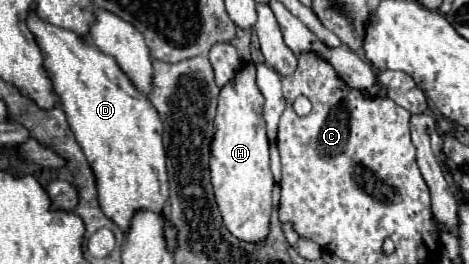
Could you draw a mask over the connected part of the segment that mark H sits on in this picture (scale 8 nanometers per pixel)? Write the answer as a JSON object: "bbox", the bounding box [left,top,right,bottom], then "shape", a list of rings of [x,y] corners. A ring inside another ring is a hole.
{"bbox":[211,65,273,245],"shape":[[[245,65],[235,75],[235,83],[229,83],[219,93],[219,107],[215,117],[215,137],[211,141],[211,183],[217,207],[221,211],[223,223],[231,235],[241,241],[251,241],[255,245],[263,245],[269,233],[269,219],[271,219],[271,189],[273,189],[273,175],[269,169],[269,141],[265,135],[265,121],[263,121],[263,95],[255,85],[255,65]]]}

